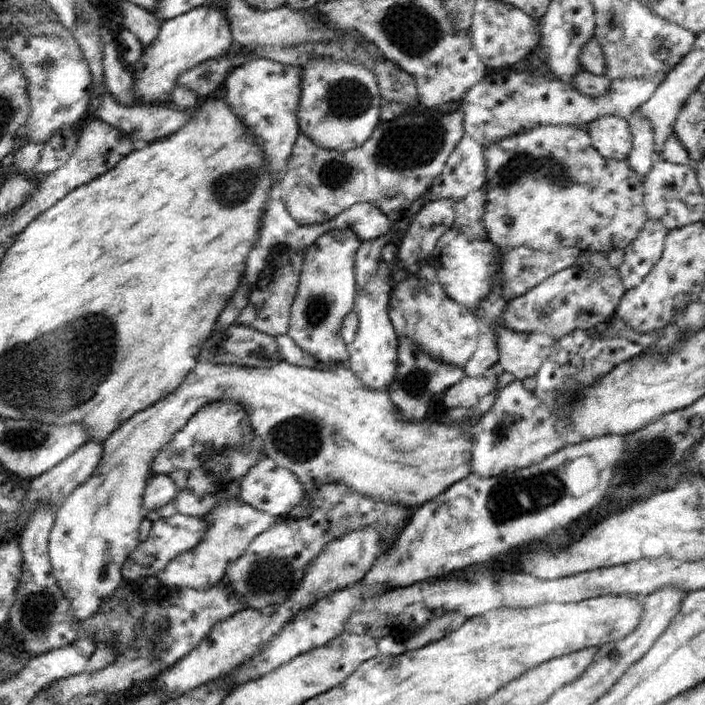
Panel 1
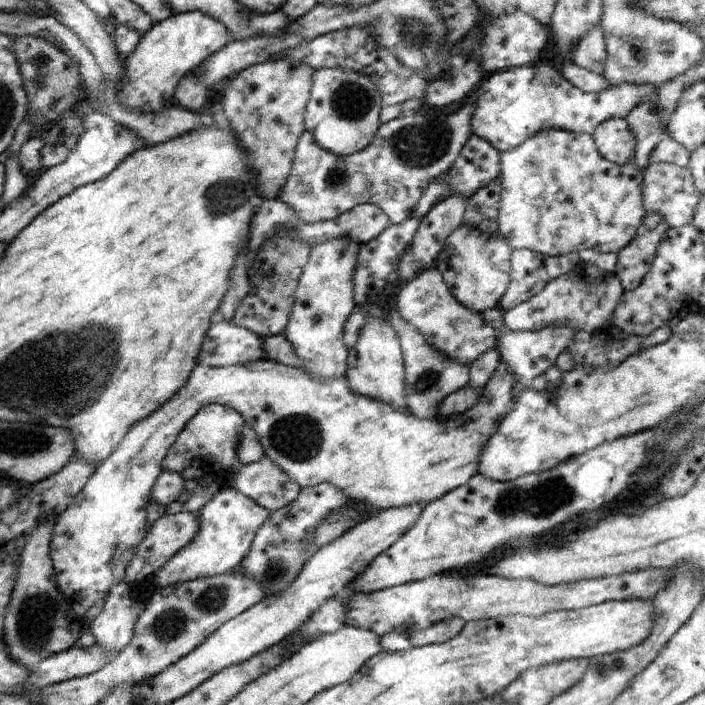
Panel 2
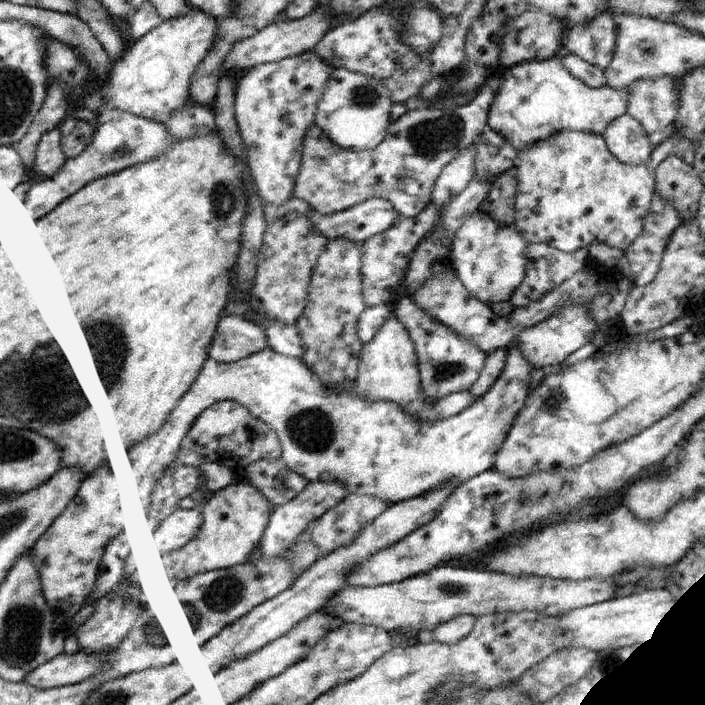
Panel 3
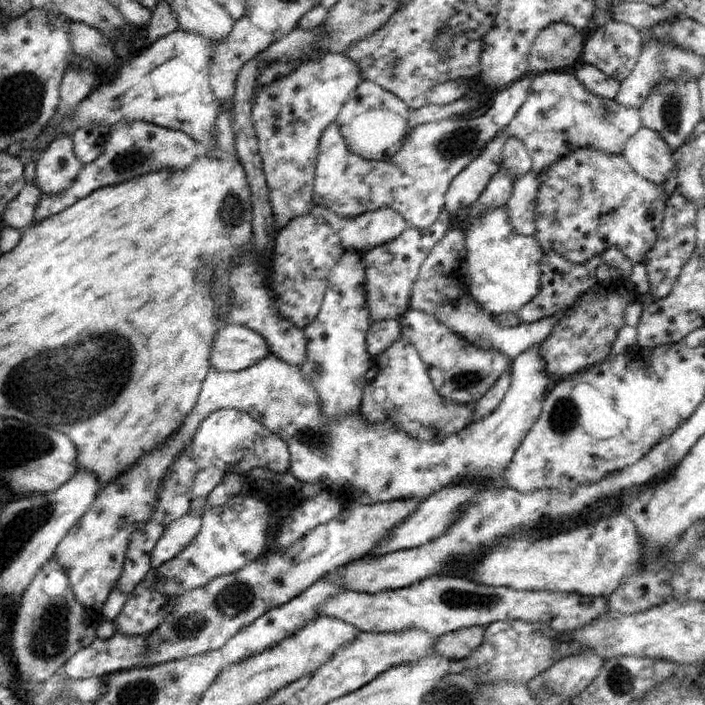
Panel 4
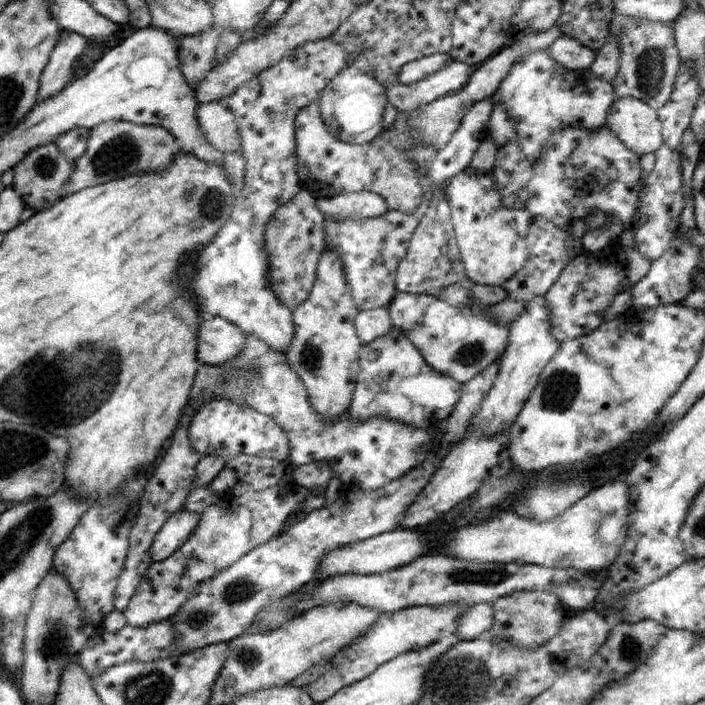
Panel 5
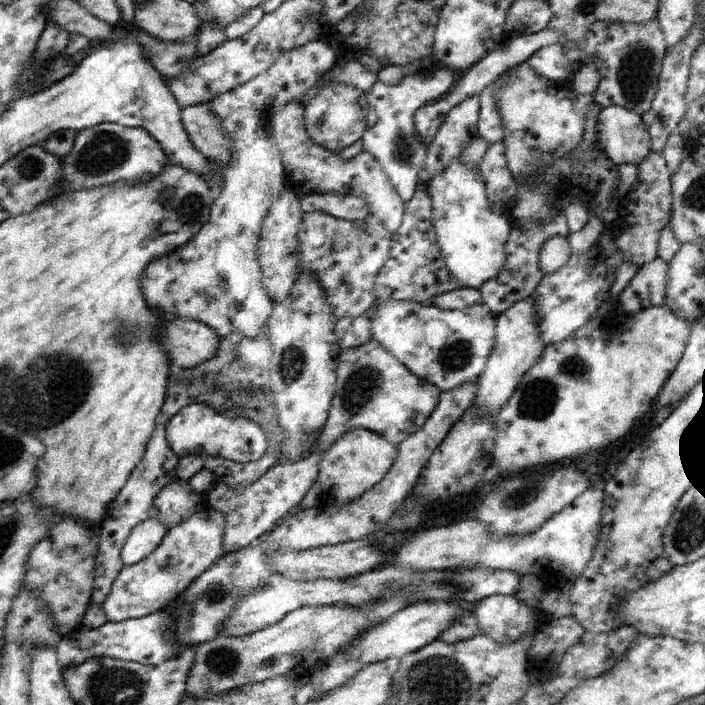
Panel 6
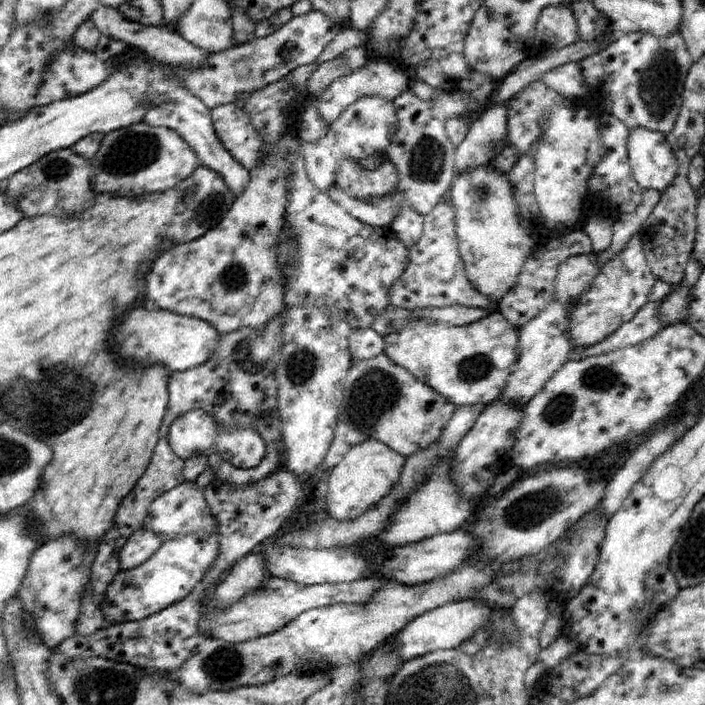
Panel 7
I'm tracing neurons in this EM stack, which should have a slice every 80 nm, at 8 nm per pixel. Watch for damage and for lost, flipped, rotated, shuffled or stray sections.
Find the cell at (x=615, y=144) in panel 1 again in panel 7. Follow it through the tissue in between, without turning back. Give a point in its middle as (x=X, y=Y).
(x=652, y=161)

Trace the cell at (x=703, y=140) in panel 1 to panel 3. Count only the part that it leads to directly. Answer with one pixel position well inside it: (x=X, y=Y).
(x=703, y=101)

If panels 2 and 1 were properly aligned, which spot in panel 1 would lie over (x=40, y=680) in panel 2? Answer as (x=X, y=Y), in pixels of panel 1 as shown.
(x=43, y=676)

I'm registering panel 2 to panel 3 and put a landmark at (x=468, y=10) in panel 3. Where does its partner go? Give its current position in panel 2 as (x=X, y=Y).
(x=459, y=15)

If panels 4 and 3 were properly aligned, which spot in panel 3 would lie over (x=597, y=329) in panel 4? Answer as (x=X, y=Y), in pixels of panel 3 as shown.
(x=587, y=316)

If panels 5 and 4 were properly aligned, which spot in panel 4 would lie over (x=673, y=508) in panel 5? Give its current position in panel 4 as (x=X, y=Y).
(x=672, y=543)

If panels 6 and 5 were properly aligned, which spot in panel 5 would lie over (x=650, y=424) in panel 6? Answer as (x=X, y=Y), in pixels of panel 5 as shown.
(x=673, y=416)

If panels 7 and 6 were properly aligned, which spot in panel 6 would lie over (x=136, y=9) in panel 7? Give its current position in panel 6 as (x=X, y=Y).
(x=105, y=3)

